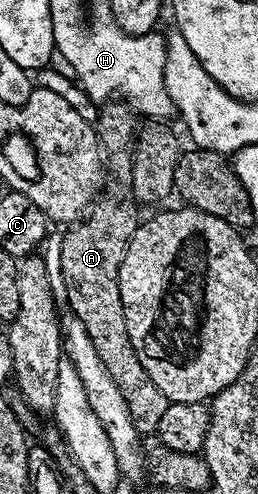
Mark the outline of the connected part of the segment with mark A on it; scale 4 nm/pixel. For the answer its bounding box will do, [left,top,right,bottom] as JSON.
[61,102,169,433]

